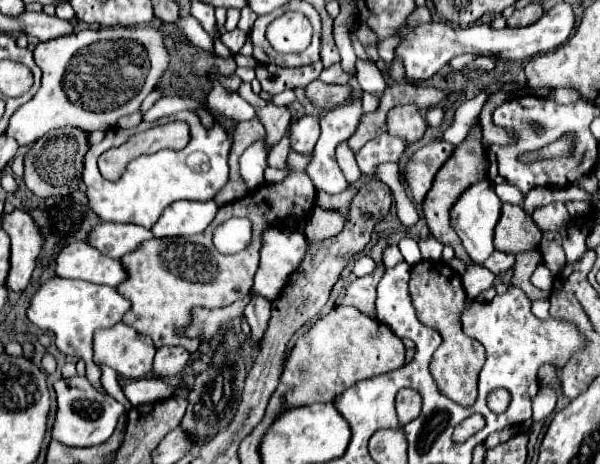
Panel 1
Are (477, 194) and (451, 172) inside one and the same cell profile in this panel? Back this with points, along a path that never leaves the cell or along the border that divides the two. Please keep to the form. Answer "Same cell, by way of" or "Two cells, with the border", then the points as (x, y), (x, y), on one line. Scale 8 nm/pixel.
Two cells, with the border (472, 263), (470, 256), (465, 252), (458, 234), (452, 227), (450, 215), (457, 198), (460, 198), (466, 189), (469, 189), (477, 182), (488, 179)

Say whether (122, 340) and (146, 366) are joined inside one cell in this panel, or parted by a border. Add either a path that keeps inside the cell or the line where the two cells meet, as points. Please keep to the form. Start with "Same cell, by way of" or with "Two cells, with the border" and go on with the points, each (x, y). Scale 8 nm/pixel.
Same cell, by way of (147, 362)

